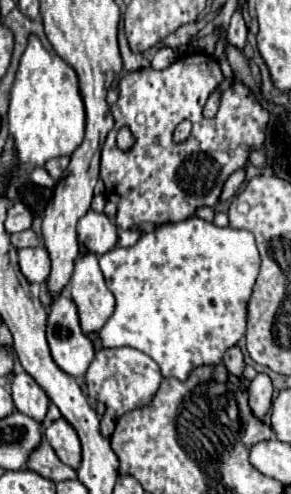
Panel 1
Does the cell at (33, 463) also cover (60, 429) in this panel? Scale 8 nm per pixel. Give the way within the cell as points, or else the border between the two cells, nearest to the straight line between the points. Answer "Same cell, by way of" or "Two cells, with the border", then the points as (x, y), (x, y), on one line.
Two cells, with the border (43, 439), (48, 440), (56, 456), (64, 464), (77, 471)

